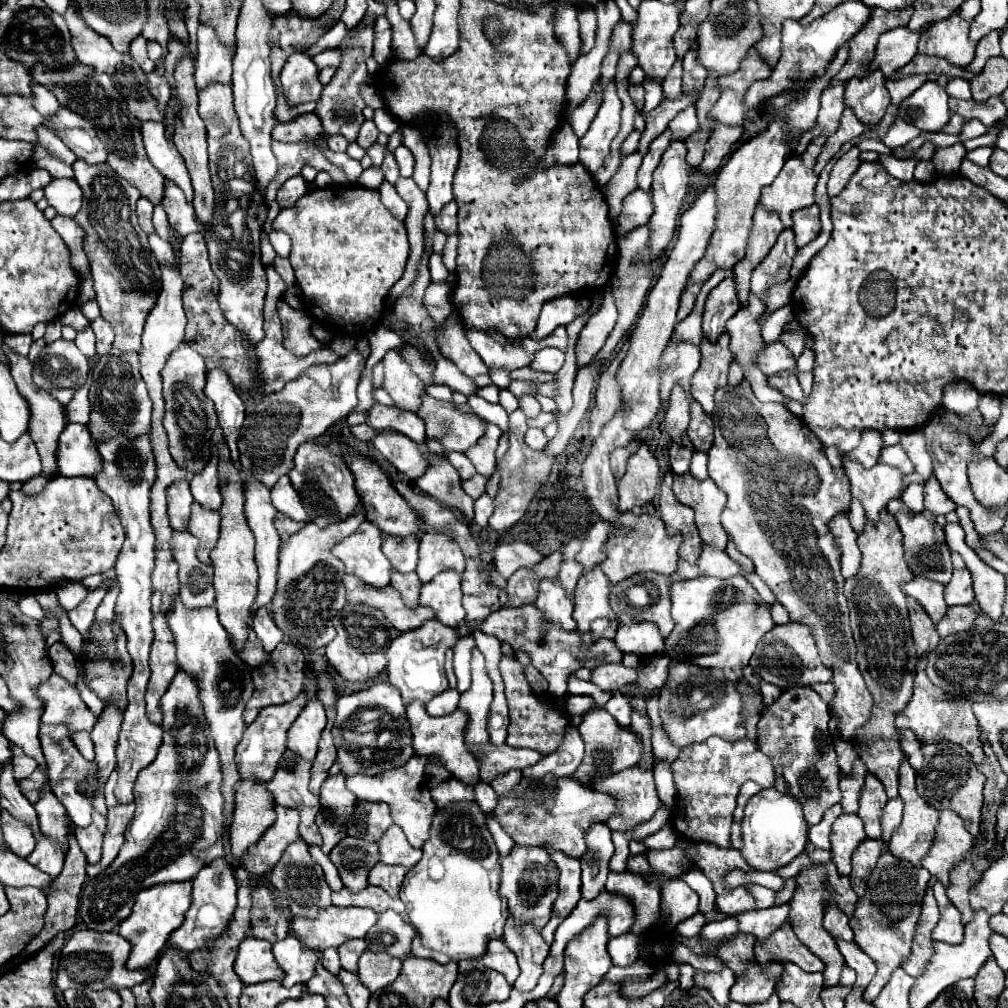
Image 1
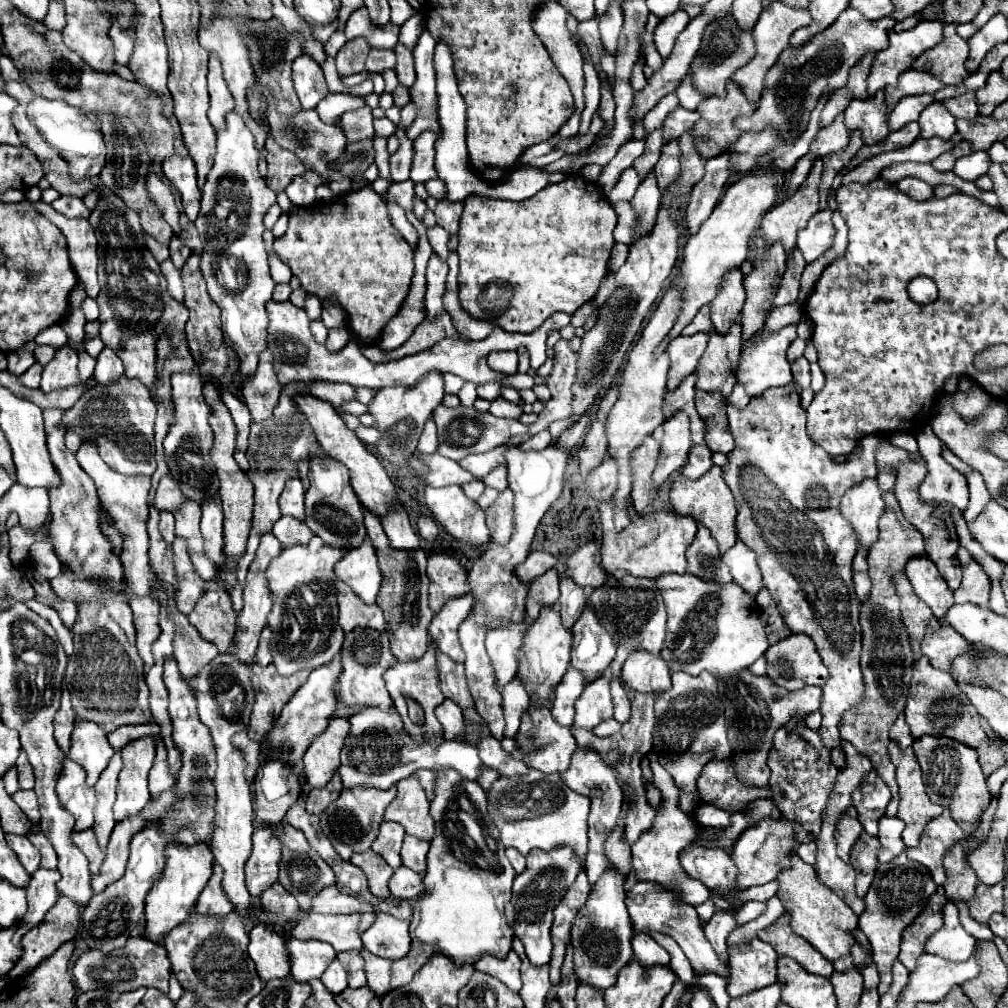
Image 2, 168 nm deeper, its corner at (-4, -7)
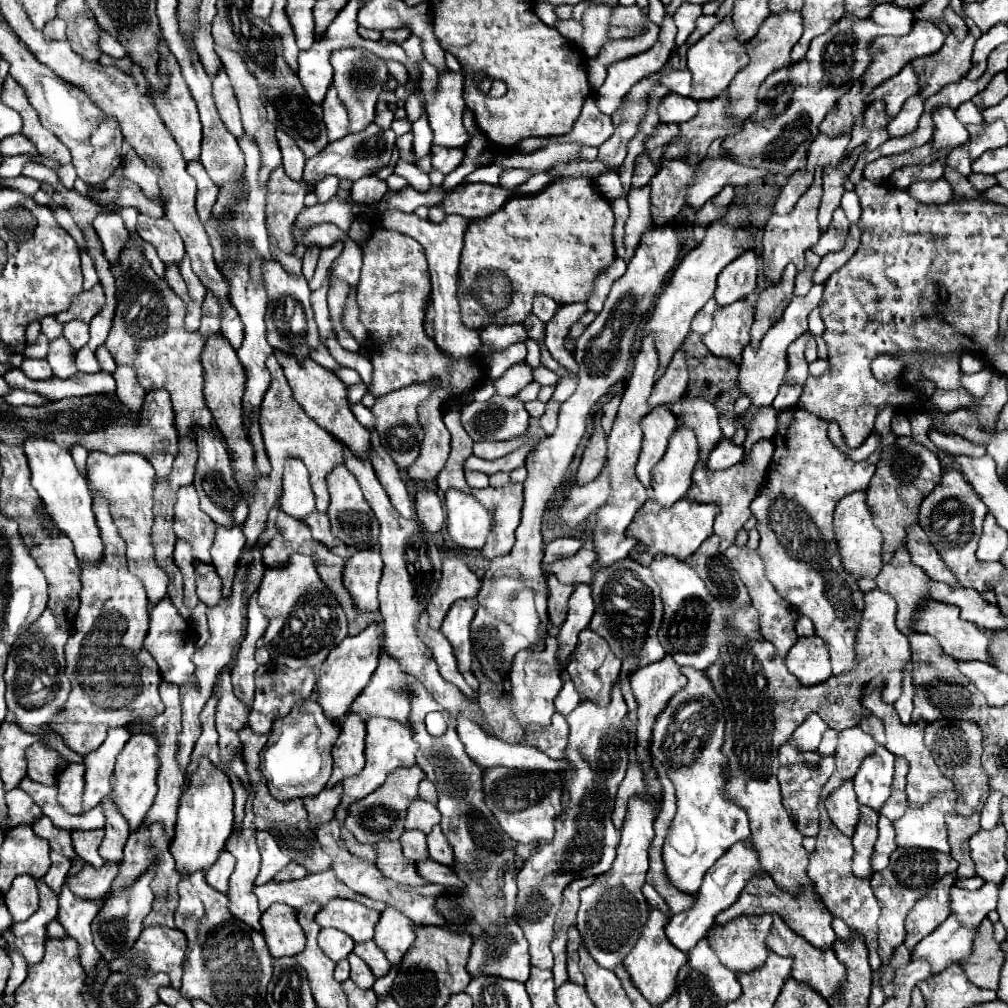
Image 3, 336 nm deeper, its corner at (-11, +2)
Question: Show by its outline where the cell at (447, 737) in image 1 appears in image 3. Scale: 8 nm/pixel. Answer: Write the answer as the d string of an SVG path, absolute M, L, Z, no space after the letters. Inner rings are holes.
M554 713L552 723L548 727L530 729L524 735L524 743L540 749L552 759L564 759L564 747L568 745L568 721L564 715Z

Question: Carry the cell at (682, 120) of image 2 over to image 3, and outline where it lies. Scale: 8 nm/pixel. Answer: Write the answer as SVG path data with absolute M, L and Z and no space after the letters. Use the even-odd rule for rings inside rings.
M668 93L660 107L658 115L662 123L684 123L698 113L698 101L692 97L680 97L678 93Z

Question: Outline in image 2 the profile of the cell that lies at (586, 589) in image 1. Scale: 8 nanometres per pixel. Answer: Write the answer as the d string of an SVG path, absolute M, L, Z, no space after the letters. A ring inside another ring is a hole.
M587 606L571 632L571 666L583 674L585 682L595 682L613 662L617 642L613 642L613 636L607 634L605 628L597 622L591 606Z

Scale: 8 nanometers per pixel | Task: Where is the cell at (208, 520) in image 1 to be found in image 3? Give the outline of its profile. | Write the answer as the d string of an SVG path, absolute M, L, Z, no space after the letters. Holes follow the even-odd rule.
M192 485L178 489L178 501L174 507L174 533L176 537L192 543L194 557L198 561L206 565L212 563L210 547L216 533L216 523L200 509L198 493Z

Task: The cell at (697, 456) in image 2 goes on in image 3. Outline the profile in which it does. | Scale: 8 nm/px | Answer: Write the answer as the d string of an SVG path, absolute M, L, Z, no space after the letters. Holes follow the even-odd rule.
M720 439L716 443L716 449L712 449L712 453L708 455L706 467L708 469L728 469L736 465L742 457L744 457L744 449L740 445L734 445L728 439Z

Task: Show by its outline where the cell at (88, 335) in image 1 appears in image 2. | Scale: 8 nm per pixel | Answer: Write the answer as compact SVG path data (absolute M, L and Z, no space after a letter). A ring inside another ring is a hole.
M85 350L79 352L79 366L77 366L77 372L79 372L79 378L83 382L87 382L91 376L93 376L93 370L95 370L95 358L91 358Z

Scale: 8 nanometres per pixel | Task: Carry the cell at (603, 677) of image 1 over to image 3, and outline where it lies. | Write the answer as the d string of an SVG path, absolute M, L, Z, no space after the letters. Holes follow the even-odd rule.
M612 685L612 701L608 705L596 705L596 701L582 701L572 713L566 715L566 721L570 723L570 743L568 743L568 749L566 749L566 759L570 761L570 767L566 771L562 771L562 779L564 779L562 805L564 805L564 811L562 811L562 815L558 815L554 839L548 841L548 843L536 845L530 859L518 871L518 879L516 879L518 881L518 901L516 901L514 921L522 927L526 939L530 943L530 963L540 967L540 969L552 969L552 961L554 961L552 951L550 951L550 943L554 939L554 929L552 927L554 927L556 913L562 905L564 887L568 883L572 883L574 879L602 875L604 871L610 869L610 865L616 857L620 831L614 829L610 815L612 815L612 809L614 809L614 797L616 797L618 785L624 779L626 763L628 763L628 757L624 755L626 745L628 745L628 733L622 725L622 717L626 713L628 713L628 709L626 709L626 703L622 699L620 687ZM580 753L586 753L592 763L586 763L580 757Z

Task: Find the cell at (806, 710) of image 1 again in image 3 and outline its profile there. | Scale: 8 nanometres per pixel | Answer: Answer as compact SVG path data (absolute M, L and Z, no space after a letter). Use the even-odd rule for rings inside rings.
M792 741L784 743L784 747L780 747L778 753L782 753L780 769L778 769L778 781L782 787L782 803L802 835L806 837L818 835L818 797L824 783L836 771L836 759L834 755L820 755L816 751L800 753ZM784 753L792 753L792 755L784 755Z

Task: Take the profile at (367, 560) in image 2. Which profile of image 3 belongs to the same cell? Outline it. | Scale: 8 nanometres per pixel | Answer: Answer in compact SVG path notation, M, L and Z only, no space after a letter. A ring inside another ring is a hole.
M360 549L344 565L344 587L350 591L360 611L378 609L378 581L382 559L378 549Z

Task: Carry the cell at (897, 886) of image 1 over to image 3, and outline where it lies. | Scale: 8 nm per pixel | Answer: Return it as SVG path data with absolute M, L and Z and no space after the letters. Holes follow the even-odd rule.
M912 847L912 849L896 849L890 857L888 869L876 871L872 875L870 885L872 885L872 891L878 899L878 905L882 909L880 919L878 919L878 929L880 929L880 937L878 937L880 949L878 949L878 953L880 953L882 965L888 965L894 949L904 943L904 937L906 937L904 919L906 919L908 911L916 905L916 901L920 901L920 897L924 897L928 893L930 885L938 883L946 873L956 871L956 867L958 867L958 863L950 855Z

